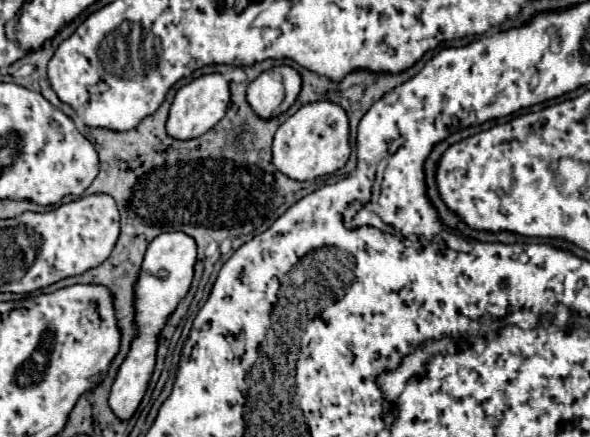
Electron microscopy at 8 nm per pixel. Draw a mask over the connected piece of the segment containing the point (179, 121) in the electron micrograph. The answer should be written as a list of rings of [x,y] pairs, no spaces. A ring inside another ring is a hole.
[[[221,73],[201,75],[193,79],[189,85],[183,85],[175,95],[175,101],[171,105],[169,119],[167,119],[167,133],[171,133],[171,137],[175,139],[193,139],[203,135],[225,117],[229,99],[231,99],[229,81]]]

